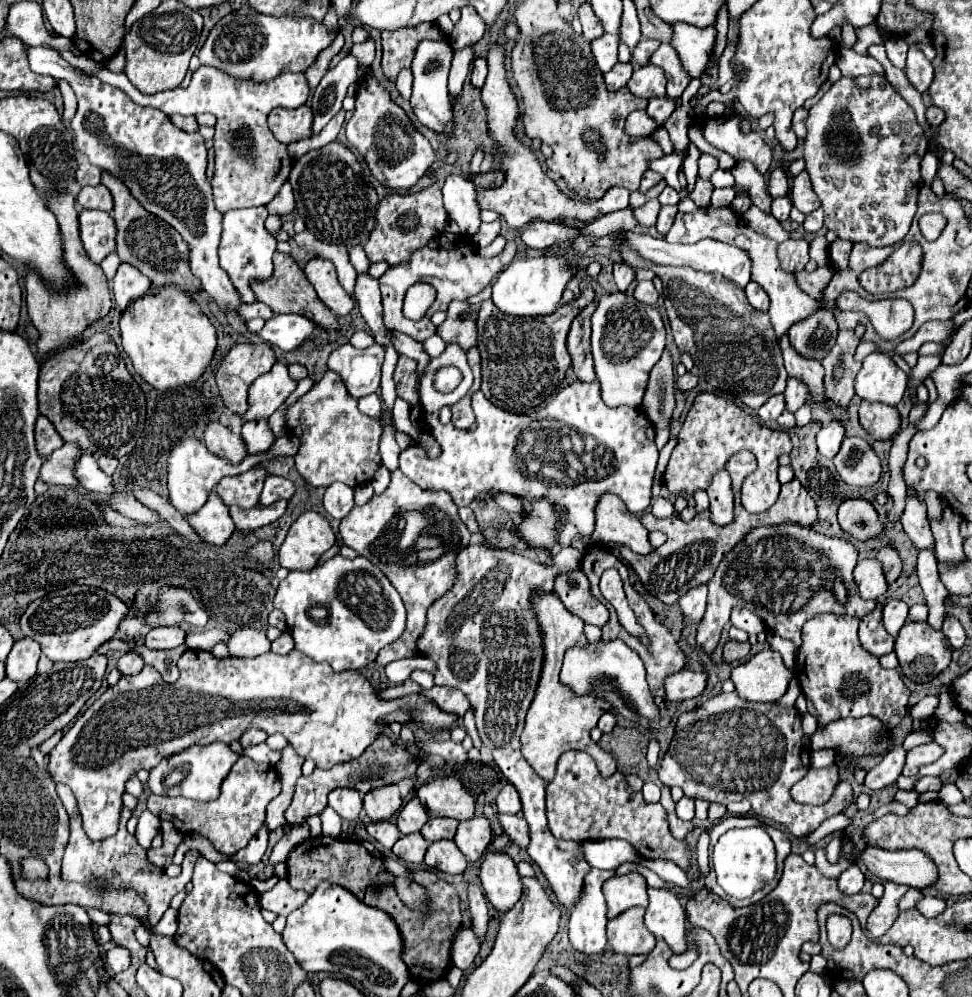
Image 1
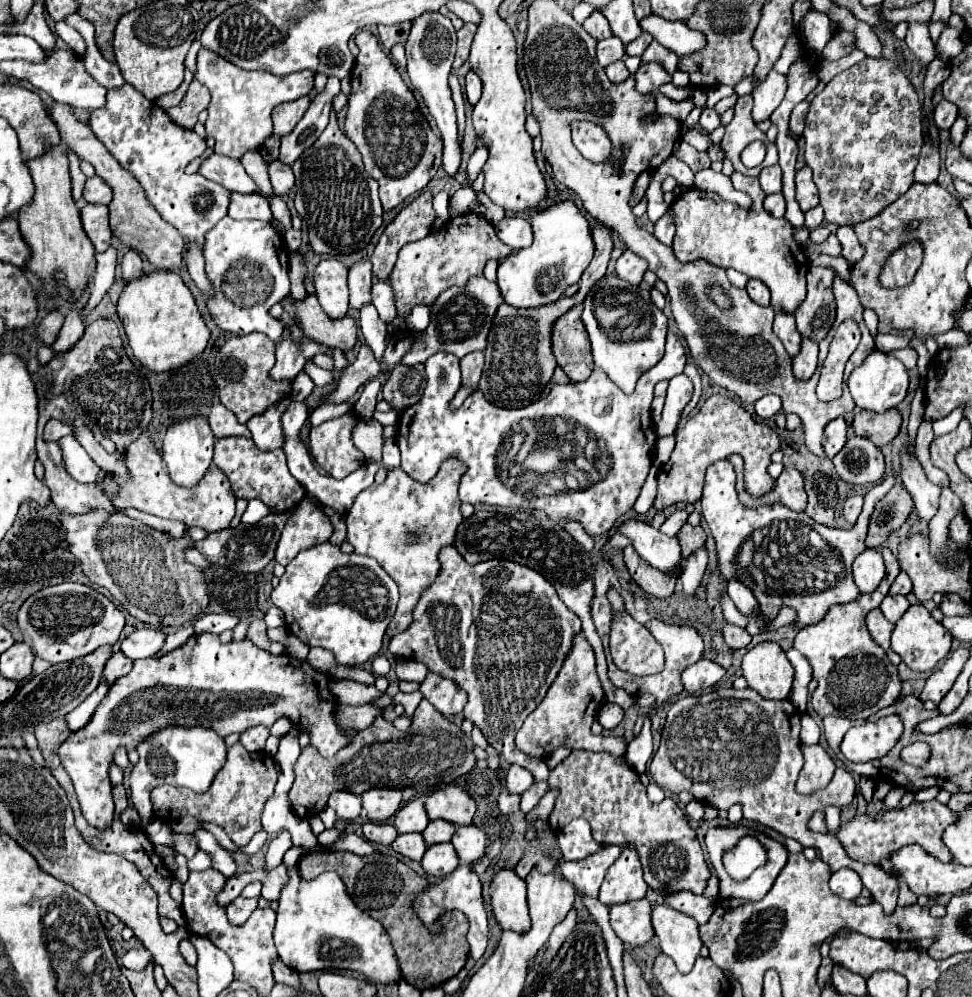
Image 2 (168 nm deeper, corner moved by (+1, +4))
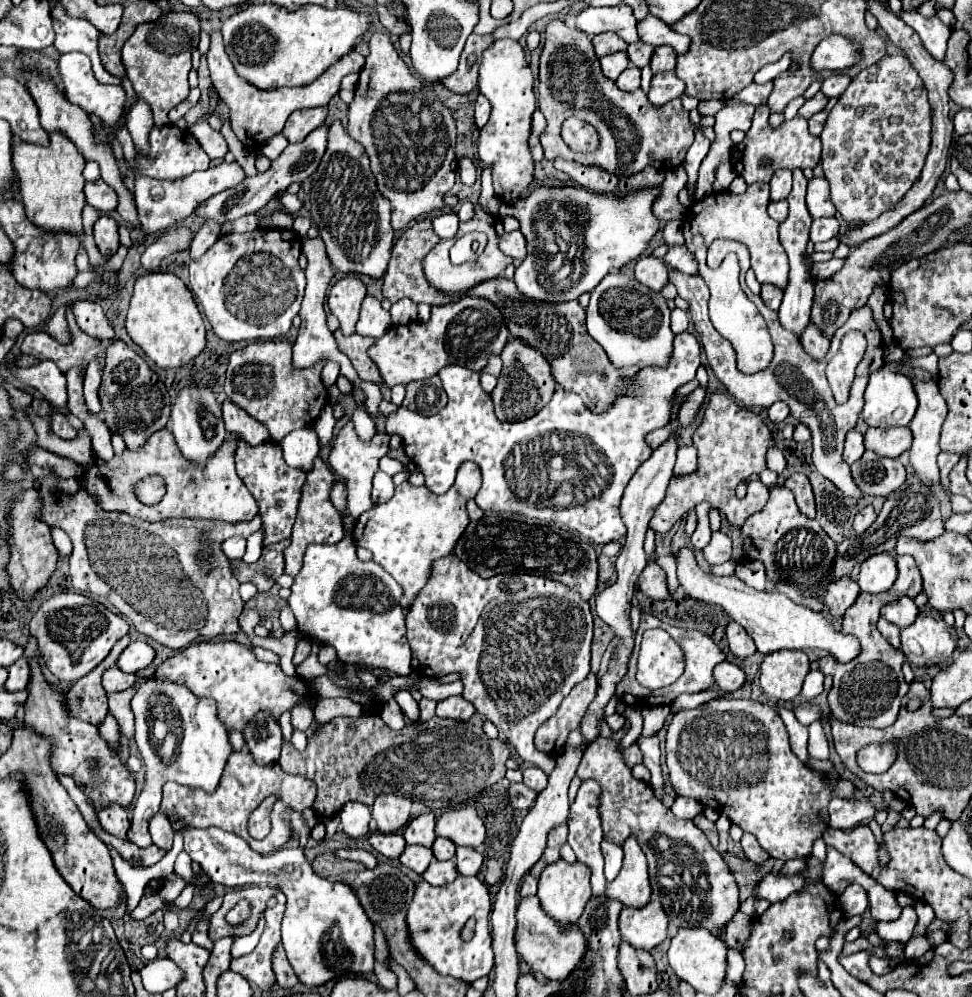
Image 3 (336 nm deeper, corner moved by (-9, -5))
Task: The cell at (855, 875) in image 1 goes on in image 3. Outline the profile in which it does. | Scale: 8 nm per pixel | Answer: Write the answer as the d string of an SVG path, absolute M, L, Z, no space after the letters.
M848 885L846 891L840 895L840 903L842 903L846 917L862 915L868 907L868 897L860 885Z

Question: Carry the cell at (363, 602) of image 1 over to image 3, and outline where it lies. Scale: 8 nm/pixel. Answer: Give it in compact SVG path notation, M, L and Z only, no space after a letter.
M344 537L334 545L310 545L304 555L304 565L294 579L292 595L288 597L288 605L292 607L300 635L316 639L324 645L332 645L336 655L344 663L352 663L358 667L386 669L396 675L410 675L410 645L406 641L406 625L404 613L400 607L402 587L374 561L360 561L356 557L356 541L352 537Z

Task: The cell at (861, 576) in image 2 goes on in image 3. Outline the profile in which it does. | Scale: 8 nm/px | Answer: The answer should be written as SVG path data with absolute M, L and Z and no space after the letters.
M876 553L860 565L856 583L866 593L882 593L894 585L896 575L896 557L892 553Z

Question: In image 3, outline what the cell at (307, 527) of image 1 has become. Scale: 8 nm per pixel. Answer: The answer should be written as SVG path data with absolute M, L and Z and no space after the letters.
M318 455L314 459L314 469L310 471L310 475L306 477L306 483L302 487L302 497L300 497L290 545L284 549L284 571L292 577L296 577L298 571L302 569L302 557L304 557L304 551L308 545L312 545L312 543L338 543L344 537L342 515L336 511L336 507L330 503L330 497L328 497L332 483L334 483L334 473L328 469L328 465Z

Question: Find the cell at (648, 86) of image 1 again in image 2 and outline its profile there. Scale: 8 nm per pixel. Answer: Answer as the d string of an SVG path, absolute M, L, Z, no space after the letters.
M642 62L634 74L634 80L636 80L636 90L640 94L648 94L648 92L656 92L662 84L672 80L672 76L656 62L648 62L648 64Z

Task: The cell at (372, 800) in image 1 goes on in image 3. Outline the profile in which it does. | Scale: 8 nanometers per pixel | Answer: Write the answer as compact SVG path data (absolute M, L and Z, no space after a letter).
M390 793L390 795L376 797L370 811L380 833L396 833L408 823L410 807L412 807L412 801Z

